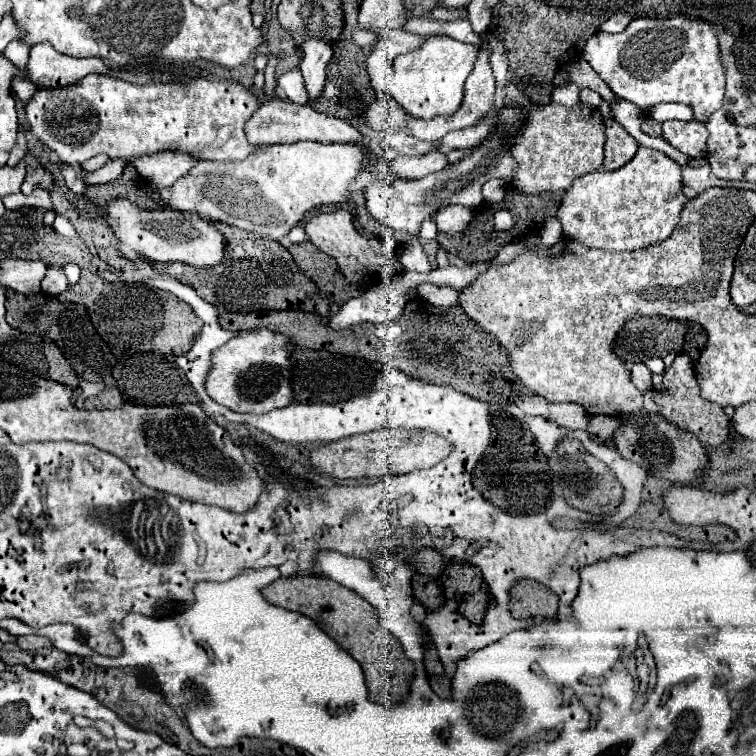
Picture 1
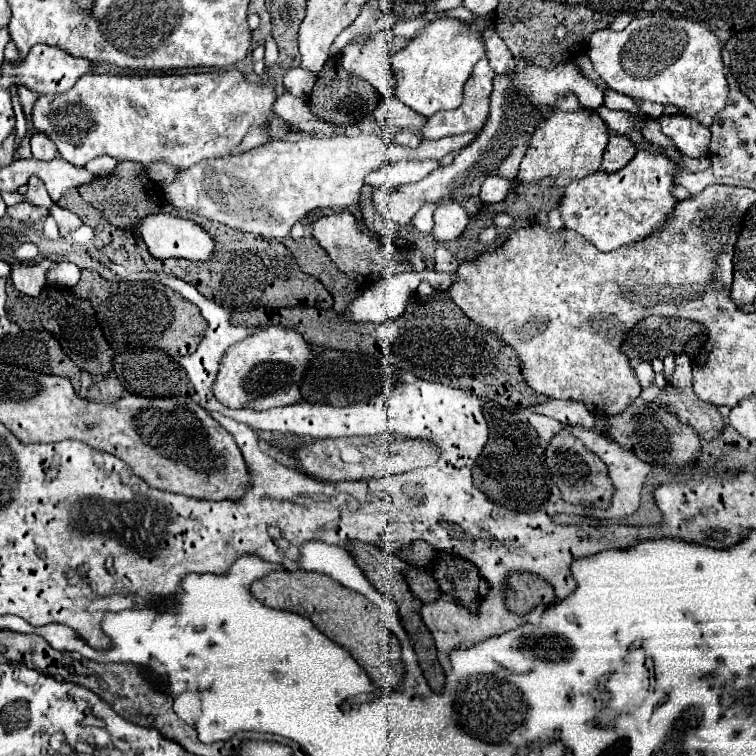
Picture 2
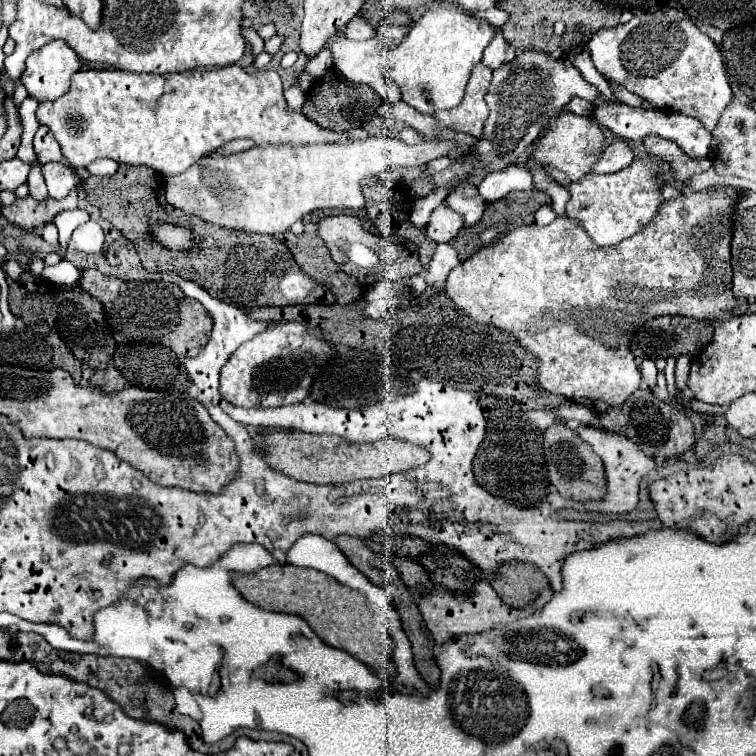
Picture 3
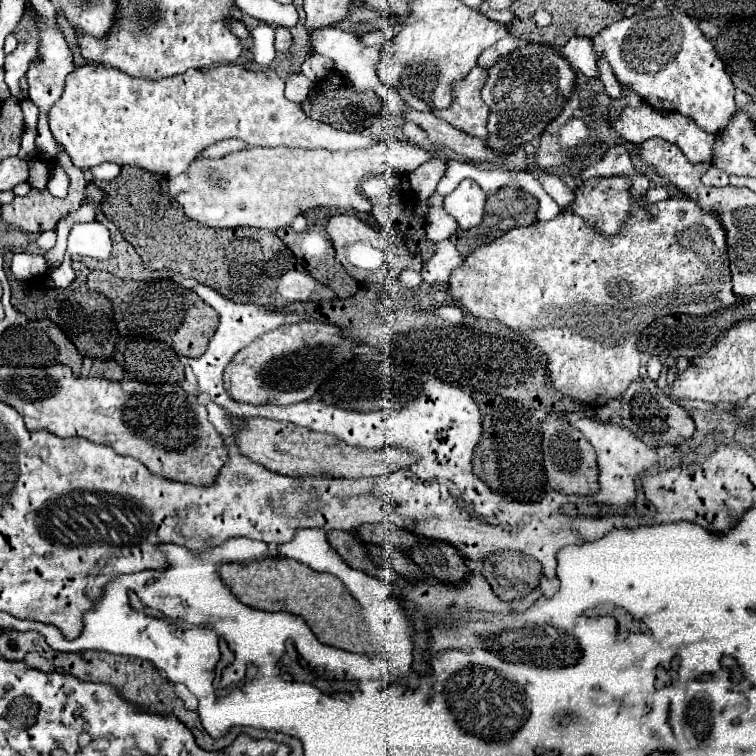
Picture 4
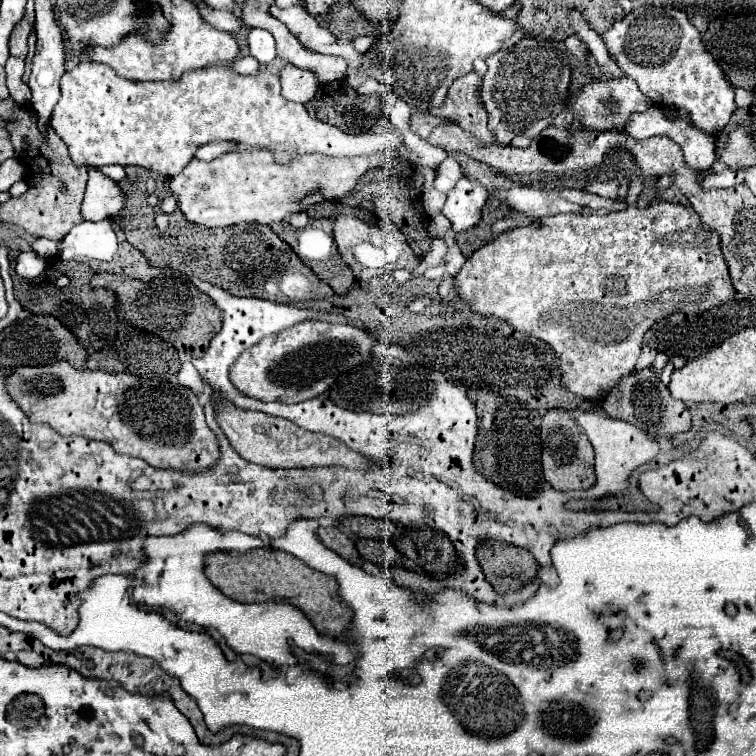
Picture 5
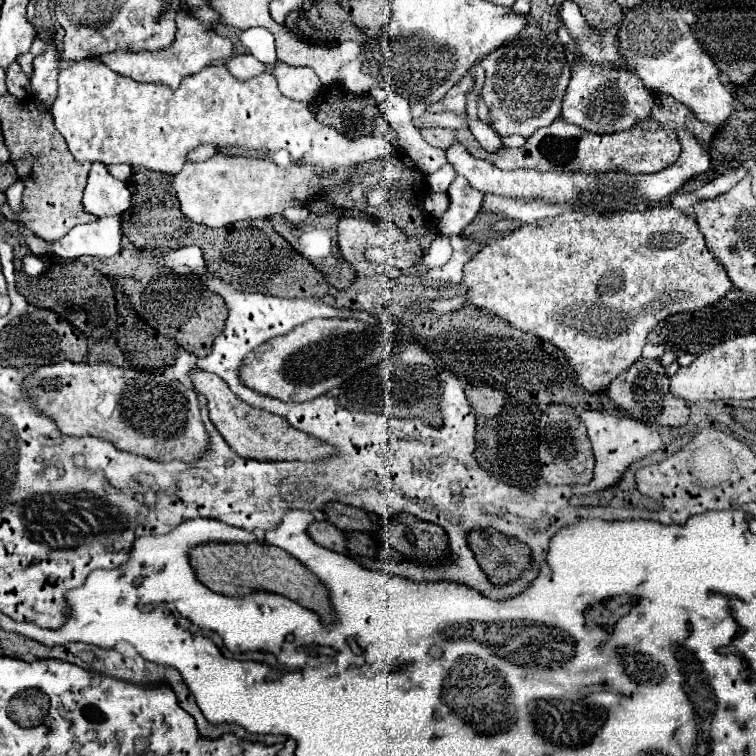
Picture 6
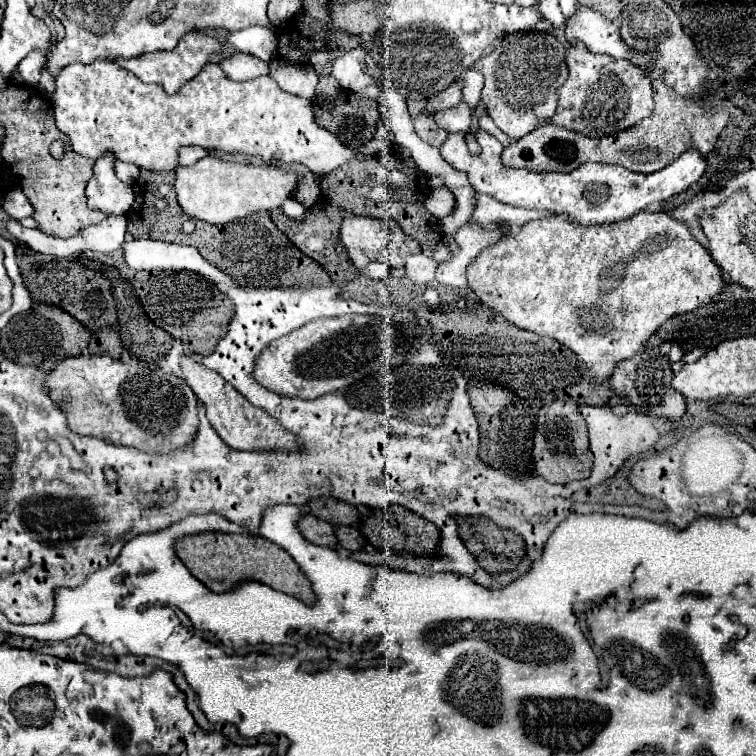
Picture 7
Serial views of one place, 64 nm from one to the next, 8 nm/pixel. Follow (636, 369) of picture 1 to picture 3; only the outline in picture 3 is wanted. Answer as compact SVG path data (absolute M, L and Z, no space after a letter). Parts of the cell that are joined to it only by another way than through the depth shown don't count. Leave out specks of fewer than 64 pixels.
M644 360L640 364L640 372L642 372L642 380L648 384L648 386L654 386L656 384L656 366L654 366L654 360Z

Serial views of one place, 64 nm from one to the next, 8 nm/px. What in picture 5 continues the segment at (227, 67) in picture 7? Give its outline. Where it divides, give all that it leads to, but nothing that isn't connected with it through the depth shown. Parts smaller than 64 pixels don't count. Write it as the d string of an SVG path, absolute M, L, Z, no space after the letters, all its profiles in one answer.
M246 56L246 58L234 60L234 62L232 62L232 68L234 68L238 74L254 74L254 72L260 68L260 64L258 64L256 58Z

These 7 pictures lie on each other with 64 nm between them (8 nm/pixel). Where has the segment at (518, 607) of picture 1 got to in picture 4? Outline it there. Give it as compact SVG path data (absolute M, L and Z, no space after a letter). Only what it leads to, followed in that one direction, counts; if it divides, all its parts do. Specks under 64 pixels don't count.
M498 552L484 560L482 576L500 600L510 602L524 598L540 584L542 566L520 552Z

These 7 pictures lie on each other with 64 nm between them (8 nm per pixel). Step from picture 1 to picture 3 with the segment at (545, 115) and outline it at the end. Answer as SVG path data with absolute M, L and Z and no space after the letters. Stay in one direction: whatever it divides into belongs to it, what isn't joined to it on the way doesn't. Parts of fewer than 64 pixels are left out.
M566 112L562 116L558 116L550 128L540 134L538 138L538 146L534 148L532 152L532 158L546 170L546 168L552 168L552 170L560 170L568 176L568 180L576 182L580 180L584 174L588 174L596 160L600 158L602 154L602 148L604 148L604 130L600 128L600 124L594 120L594 118L588 118L588 116L578 116L578 114L572 114L572 112Z

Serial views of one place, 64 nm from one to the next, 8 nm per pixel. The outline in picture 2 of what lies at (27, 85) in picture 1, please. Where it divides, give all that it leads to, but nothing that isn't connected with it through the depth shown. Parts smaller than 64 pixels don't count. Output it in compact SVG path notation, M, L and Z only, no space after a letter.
M23 85L17 86L17 94L19 95L18 98L20 98L20 104L24 108L24 114L26 114L26 122L28 122L28 126L32 126L32 114L30 114L30 110L32 110L32 104L34 104L37 94Z

